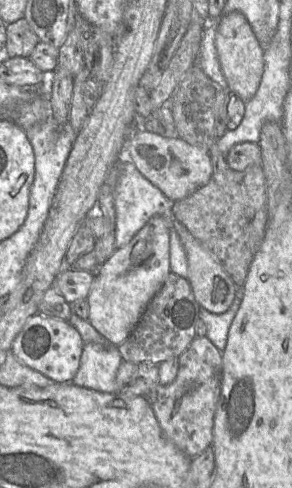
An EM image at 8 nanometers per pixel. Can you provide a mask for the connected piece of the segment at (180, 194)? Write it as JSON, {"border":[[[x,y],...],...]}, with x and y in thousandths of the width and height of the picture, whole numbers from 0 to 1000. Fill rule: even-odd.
{"border":[[[469,266],[432,297],[428,320],[586,414],[651,402],[726,367],[716,309],[658,299],[610,281],[575,283],[527,270]]]}

